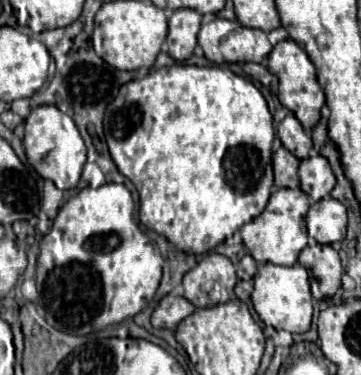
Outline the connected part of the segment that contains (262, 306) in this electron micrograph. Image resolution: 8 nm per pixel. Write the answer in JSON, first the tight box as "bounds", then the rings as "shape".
{"bounds":[252,263,313,333],"shape":[[[266,263],[254,277],[252,305],[258,317],[272,325],[274,329],[284,329],[290,333],[306,333],[310,329],[313,318],[313,297],[310,290],[308,271],[296,263],[290,267],[280,267]]]}

